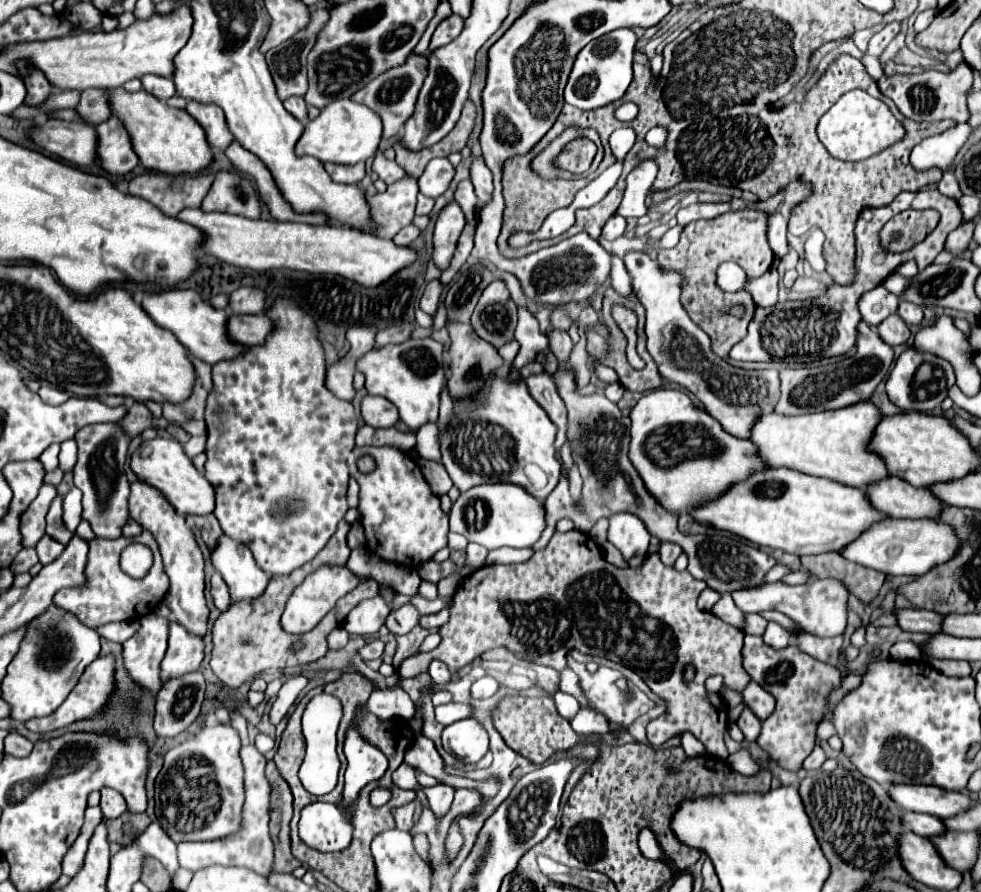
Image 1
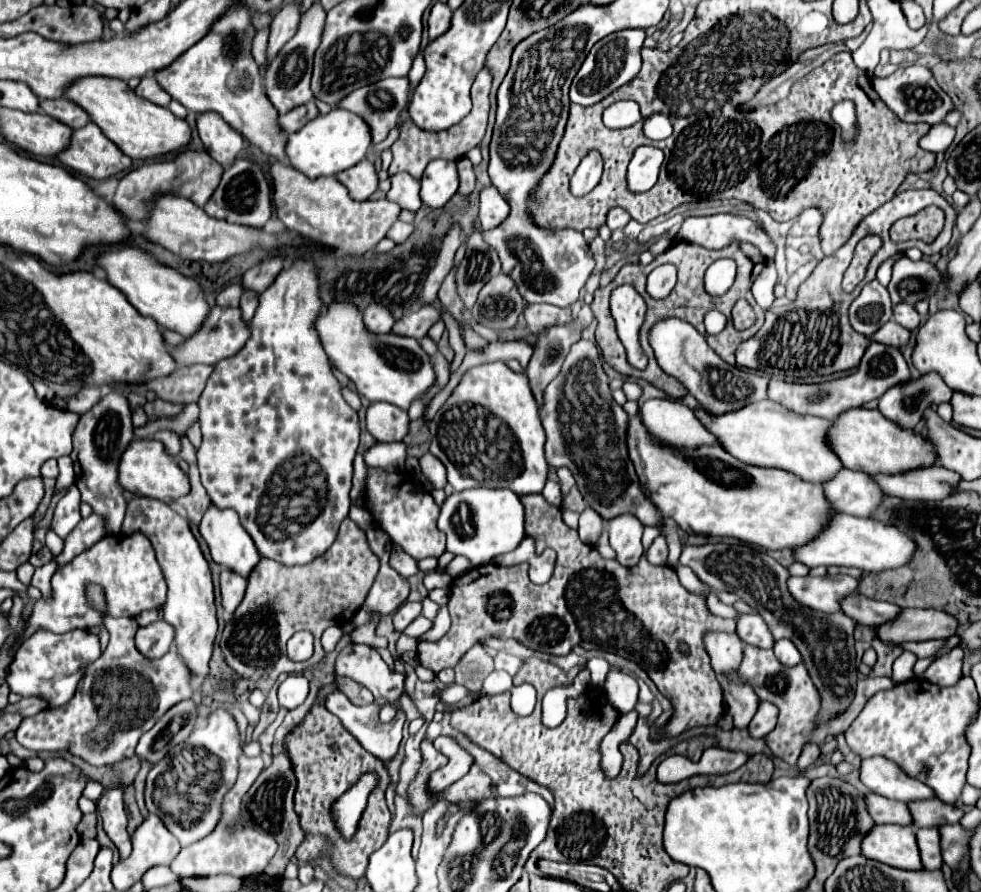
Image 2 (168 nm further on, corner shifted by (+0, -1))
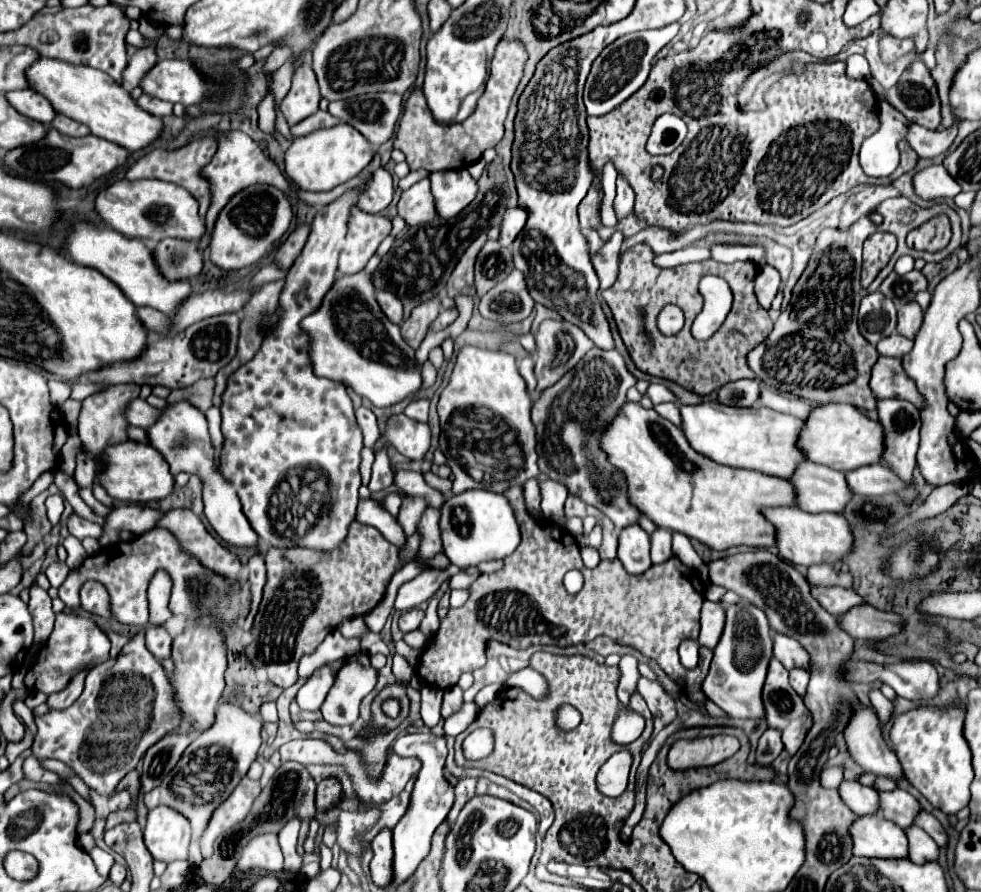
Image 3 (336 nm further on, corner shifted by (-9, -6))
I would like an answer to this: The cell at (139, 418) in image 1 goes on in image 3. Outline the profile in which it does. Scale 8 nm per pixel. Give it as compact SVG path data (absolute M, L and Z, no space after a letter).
M204 378L188 388L172 390L168 396L168 404L174 404L176 400L188 400L190 404L206 412L208 408L212 408L212 396L214 396L214 378Z

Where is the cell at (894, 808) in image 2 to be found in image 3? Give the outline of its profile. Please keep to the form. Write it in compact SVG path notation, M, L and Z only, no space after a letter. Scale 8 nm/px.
M844 780L838 786L838 792L840 792L840 798L844 800L844 804L848 808L852 808L854 814L864 816L864 814L878 812L878 794L876 794L876 790L872 790L868 786L862 786L856 780Z

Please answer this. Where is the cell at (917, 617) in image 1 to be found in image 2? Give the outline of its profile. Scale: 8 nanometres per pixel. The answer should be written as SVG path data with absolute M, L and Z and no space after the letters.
M849 595L841 601L841 609L845 615L849 615L855 623L865 623L871 627L889 623L893 619L899 617L901 607L895 607L893 603L885 603L885 601L875 601L863 595Z

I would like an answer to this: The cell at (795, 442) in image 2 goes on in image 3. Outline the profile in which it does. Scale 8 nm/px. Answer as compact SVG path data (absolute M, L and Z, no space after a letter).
M702 402L696 406L680 406L682 430L688 438L690 446L702 456L710 456L710 460L732 466L756 470L768 476L788 478L792 476L796 464L804 460L798 444L798 434L802 430L802 420L790 414L774 412L766 406L724 406L720 402Z

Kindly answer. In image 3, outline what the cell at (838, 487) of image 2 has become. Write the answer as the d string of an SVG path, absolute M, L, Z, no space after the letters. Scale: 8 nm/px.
M802 460L796 466L796 472L788 480L794 486L798 506L806 512L842 512L850 500L850 490L846 486L844 474L838 470L832 470L828 466L820 466L820 464Z

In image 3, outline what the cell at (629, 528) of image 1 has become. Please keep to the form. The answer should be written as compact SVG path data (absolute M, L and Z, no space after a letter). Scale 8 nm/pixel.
M632 524L620 532L618 560L628 574L642 574L652 566L650 536L638 524Z

